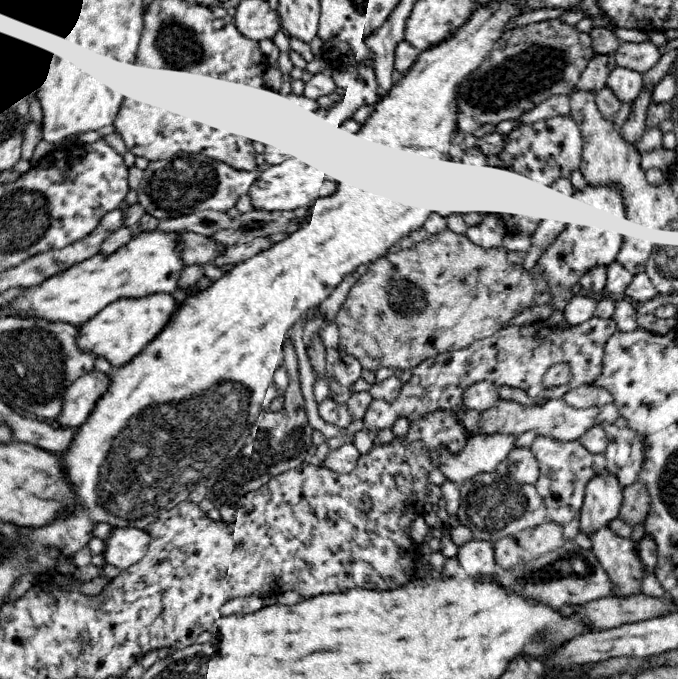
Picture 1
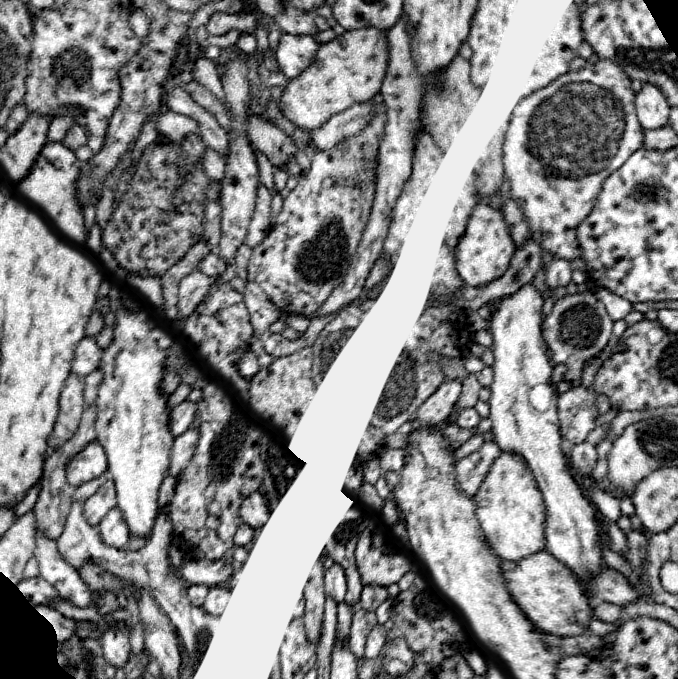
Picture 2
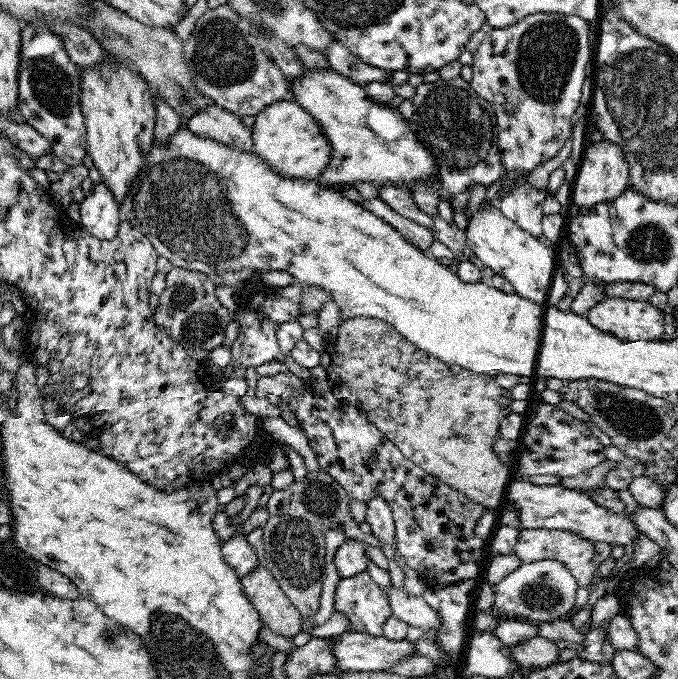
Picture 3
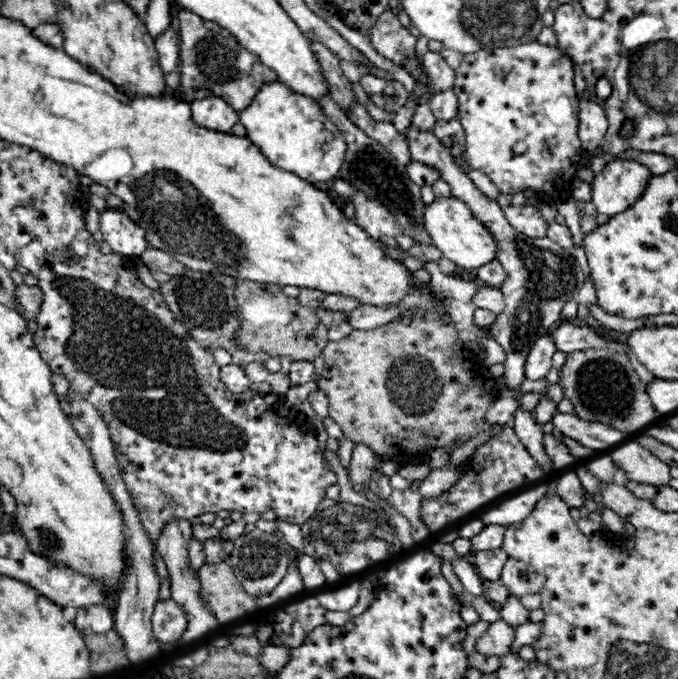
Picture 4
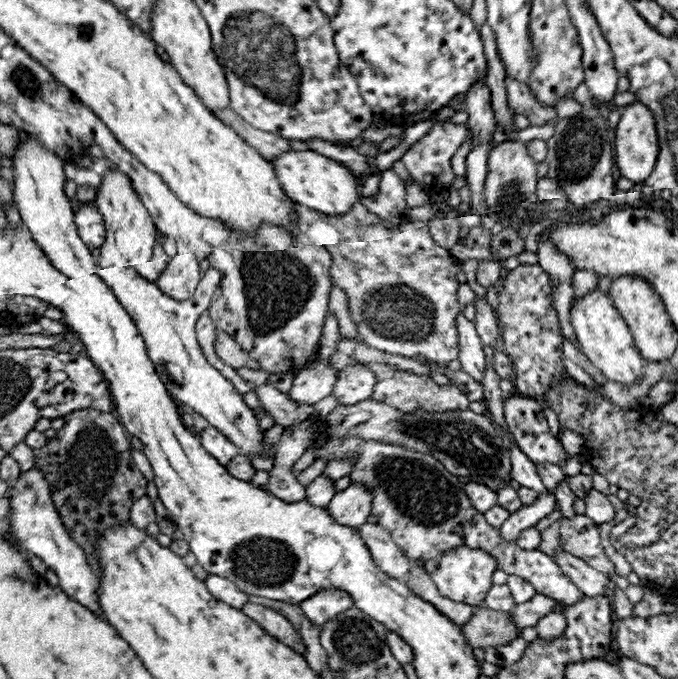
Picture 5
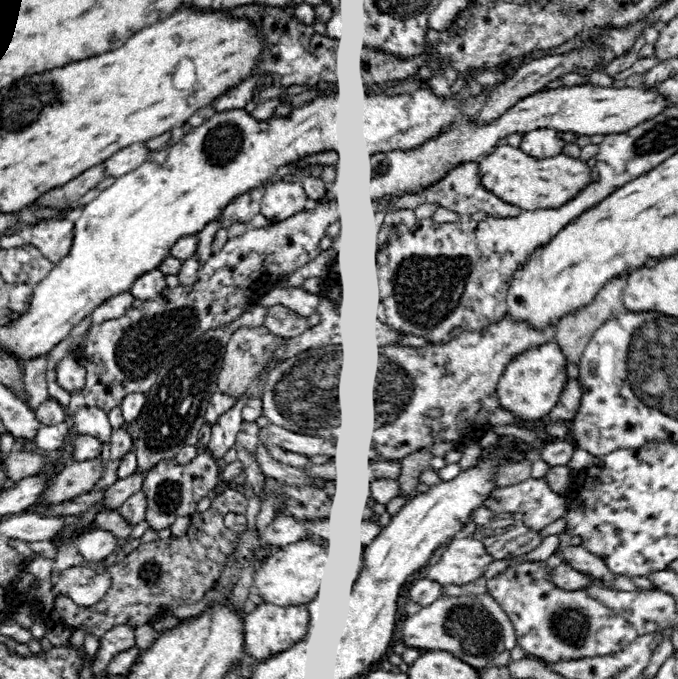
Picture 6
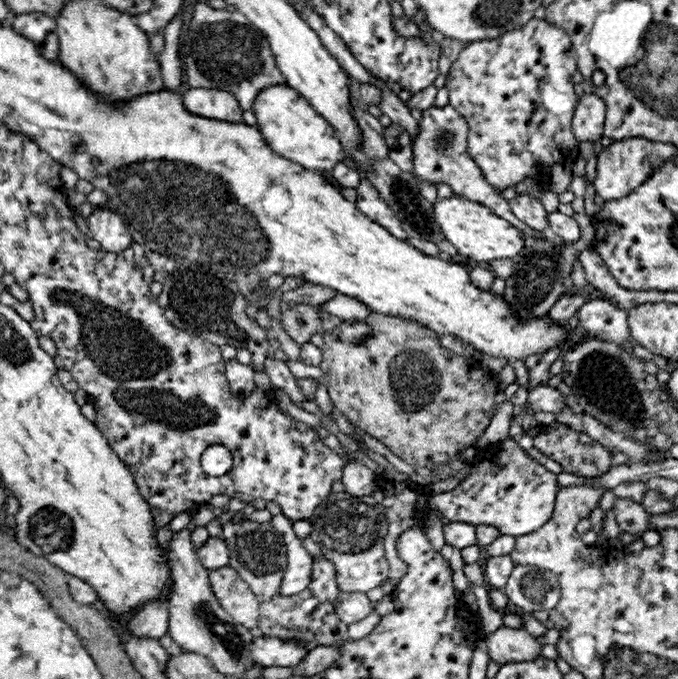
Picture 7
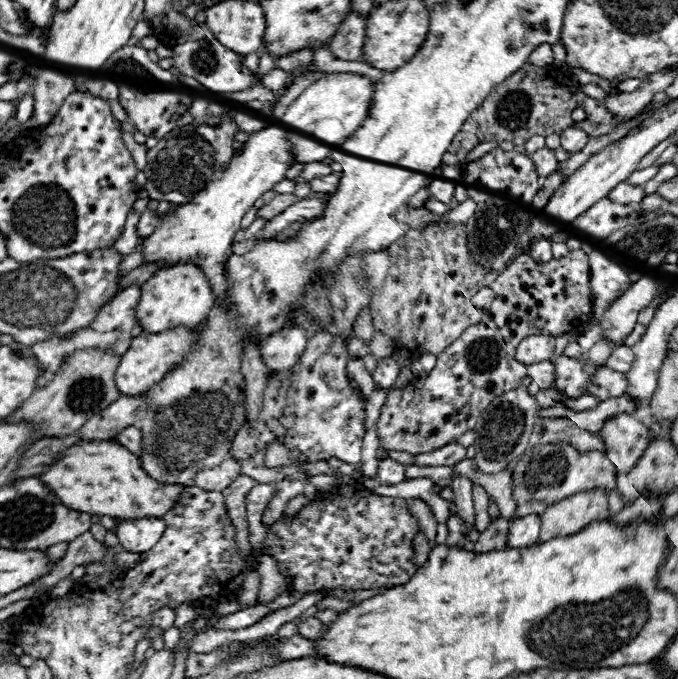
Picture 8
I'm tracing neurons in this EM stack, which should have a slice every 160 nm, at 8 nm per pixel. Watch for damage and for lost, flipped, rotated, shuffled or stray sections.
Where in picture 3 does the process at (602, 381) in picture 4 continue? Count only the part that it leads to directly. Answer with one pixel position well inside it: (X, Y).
(653, 431)

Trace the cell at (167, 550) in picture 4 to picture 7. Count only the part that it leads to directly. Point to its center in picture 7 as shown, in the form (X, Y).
(199, 623)

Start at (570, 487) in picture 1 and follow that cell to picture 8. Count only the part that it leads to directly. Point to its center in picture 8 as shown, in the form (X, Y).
(607, 384)

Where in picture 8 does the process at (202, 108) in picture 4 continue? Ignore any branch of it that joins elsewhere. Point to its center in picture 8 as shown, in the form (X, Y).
(147, 358)

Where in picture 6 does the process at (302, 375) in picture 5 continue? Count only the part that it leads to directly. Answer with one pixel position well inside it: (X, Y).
(298, 300)

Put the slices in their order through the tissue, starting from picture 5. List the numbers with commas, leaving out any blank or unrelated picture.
5, 6, 2, 8, 3, 1, 7, 4

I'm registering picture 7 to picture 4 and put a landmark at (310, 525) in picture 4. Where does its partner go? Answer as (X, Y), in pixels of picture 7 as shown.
(309, 513)

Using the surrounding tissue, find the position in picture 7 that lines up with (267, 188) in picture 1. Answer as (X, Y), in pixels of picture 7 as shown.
(476, 216)

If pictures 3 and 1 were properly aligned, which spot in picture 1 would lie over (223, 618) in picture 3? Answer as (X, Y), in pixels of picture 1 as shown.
(532, 593)

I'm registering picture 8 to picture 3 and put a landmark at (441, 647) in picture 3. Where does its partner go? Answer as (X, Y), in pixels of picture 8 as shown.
(642, 334)

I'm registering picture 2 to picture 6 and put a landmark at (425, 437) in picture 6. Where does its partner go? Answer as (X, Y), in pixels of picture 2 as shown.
(456, 366)

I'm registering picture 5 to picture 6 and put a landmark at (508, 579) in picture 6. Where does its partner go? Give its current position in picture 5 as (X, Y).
(520, 127)

